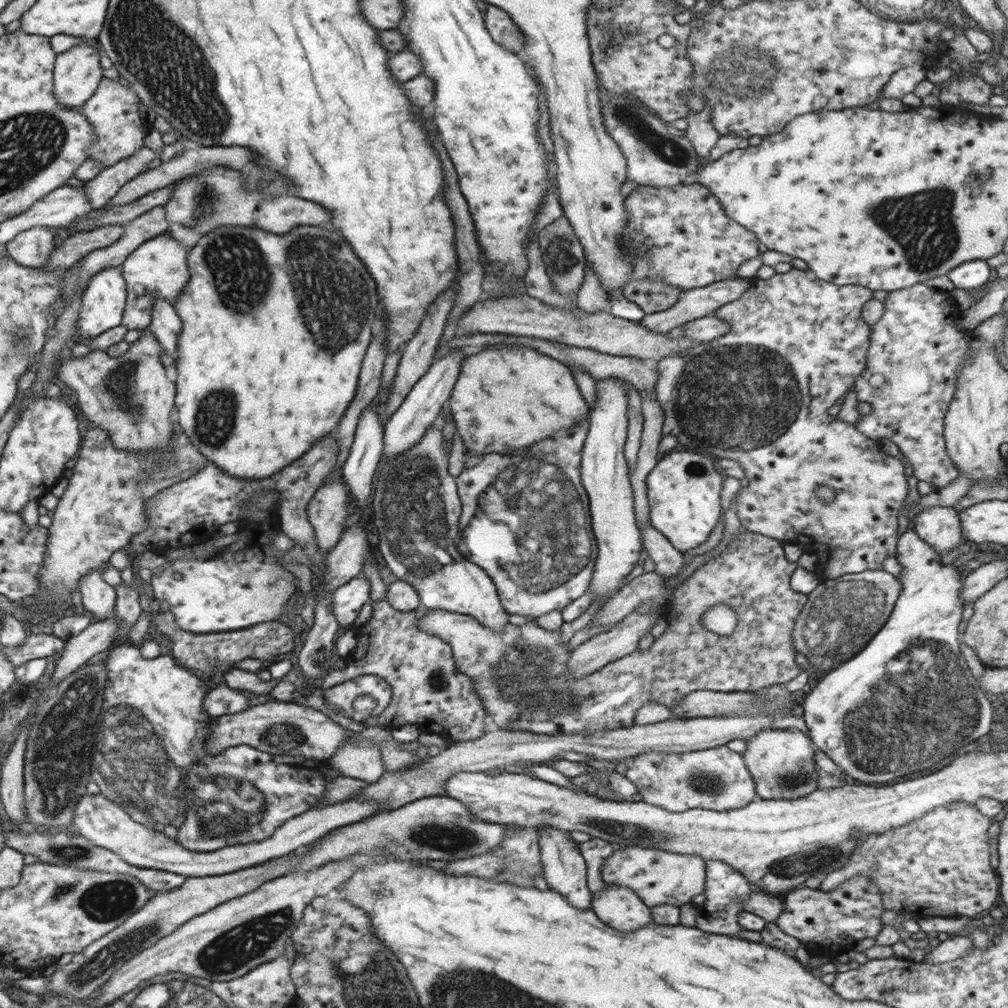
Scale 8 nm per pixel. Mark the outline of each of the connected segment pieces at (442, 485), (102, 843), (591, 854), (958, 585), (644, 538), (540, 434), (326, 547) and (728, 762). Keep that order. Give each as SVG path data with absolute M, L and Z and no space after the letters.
M434 423L427 428L419 443L404 450L402 455L395 456L375 475L372 524L376 525L376 532L380 534L380 552L392 576L396 576L396 580L407 581L417 590L421 607L470 615L491 631L501 631L509 622L496 585L481 566L468 561L464 550L454 544L454 539L461 533L459 518L462 504L456 480L448 472L449 456L445 444L447 442L440 426Z
M102 794L80 797L73 812L72 825L80 834L91 840L96 846L111 850L128 864L143 868L178 873L188 877L210 877L230 874L242 869L258 866L284 854L290 854L299 847L310 845L340 827L365 820L381 804L376 801L348 799L323 807L312 807L306 812L293 816L280 825L272 836L260 842L236 844L214 852L194 852L184 848L177 839L171 839L163 832L156 832L135 820L124 807L108 800Z
M596 837L578 844L587 864L587 885L593 893L601 891L606 886L601 877L601 866L614 851L610 844L611 842Z
M907 529L902 536L898 537L897 555L895 556L901 564L901 572L896 576L902 585L902 590L898 595L898 600L892 613L885 621L884 626L867 642L859 653L843 662L836 669L824 676L812 690L807 691L807 696L803 708L803 718L808 727L811 743L815 744L834 764L847 773L849 777L857 781L882 784L898 778L898 776L916 776L916 772L928 772L928 768L940 768L940 764L948 764L952 756L956 756L956 748L964 748L970 741L980 740L981 736L988 736L988 731L992 728L992 704L988 701L985 691L979 686L978 679L971 673L964 655L959 649L961 641L958 635L958 628L962 622L963 608L960 606L960 591L963 587L965 570L953 565L941 563L939 552L930 544L923 542L916 531Z
M651 522L642 528L641 545L643 550L650 555L655 562L655 571L665 577L673 577L684 570L684 555L677 548L674 548L660 532L656 531Z
M492 345L476 354L468 355L461 364L449 401L457 433L463 438L467 450L475 455L511 454L513 452L510 448L526 448L552 436L558 430L568 430L572 425L585 421L590 414L589 406L579 391L570 366L542 354L539 350L522 345L510 348Z
M339 474L329 477L306 506L307 517L314 532L314 542L318 552L322 554L330 552L338 544L344 530L344 521L349 516L346 511L346 507L350 505L349 493L347 486L342 483L344 482Z
M726 745L687 753L644 753L633 757L628 766L624 776L636 785L643 802L670 812L691 808L727 811L742 808L758 798L742 755Z

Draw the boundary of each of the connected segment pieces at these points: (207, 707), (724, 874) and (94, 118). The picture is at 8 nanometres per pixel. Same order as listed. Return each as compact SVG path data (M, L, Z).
M222 683L213 688L203 700L204 710L212 717L231 715L251 707L249 695L245 692L231 689Z
M708 860L706 866L707 877L703 892L706 900L701 908L697 908L695 927L714 934L738 937L743 929L739 923L739 914L743 911L743 902L751 894L750 882L743 877L742 872L736 872L721 860Z
M106 77L100 81L94 94L80 107L82 116L97 134L97 140L93 140L93 145L89 148L88 159L97 160L105 169L144 147L143 140L152 126L140 118L139 102L139 96L132 88L128 89L118 81Z

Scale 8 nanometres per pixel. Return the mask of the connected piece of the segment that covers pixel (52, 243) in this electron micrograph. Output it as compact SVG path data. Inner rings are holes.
M35 226L19 232L6 244L6 252L20 266L40 268L46 265L60 240L56 228Z

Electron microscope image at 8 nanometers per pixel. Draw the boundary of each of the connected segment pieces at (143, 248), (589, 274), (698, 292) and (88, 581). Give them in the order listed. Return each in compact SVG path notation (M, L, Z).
M164 233L144 241L129 254L120 266L127 284L127 301L122 326L127 330L145 329L152 320L154 300L164 299L173 303L178 298L190 278L187 256L185 246Z
M586 260L583 283L576 296L577 307L586 312L602 312L609 310L607 292L600 284L599 276L592 270L592 264Z
M736 276L728 278L723 282L716 281L700 288L694 287L692 290L682 291L677 302L670 308L667 308L665 311L647 314L637 323L654 332L669 332L677 326L682 326L684 323L711 316L717 308L738 300L749 286L750 280L748 278Z
M92 569L79 580L82 605L94 622L104 622L114 617L117 592L115 587L102 579L102 571Z

